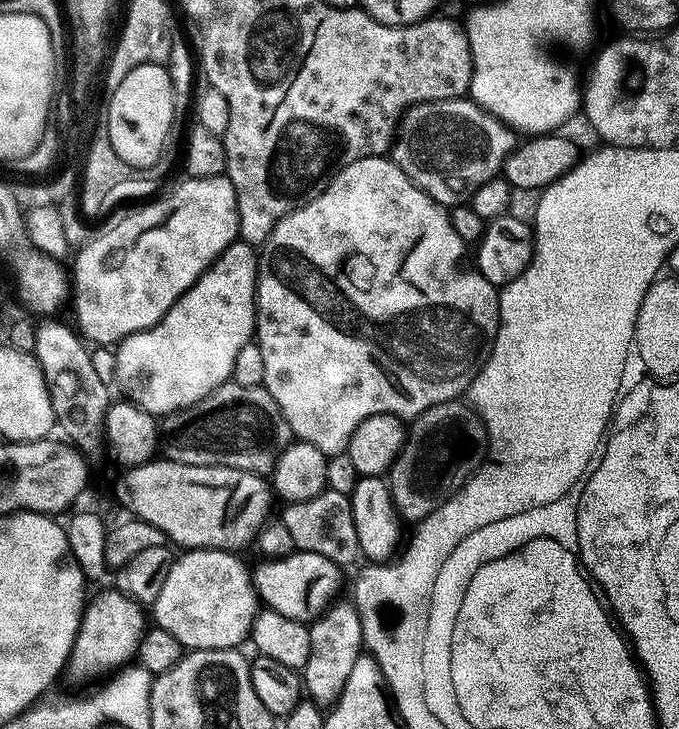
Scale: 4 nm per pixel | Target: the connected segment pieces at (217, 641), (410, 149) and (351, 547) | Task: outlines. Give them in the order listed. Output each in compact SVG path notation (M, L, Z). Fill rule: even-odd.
M193 548L191 550L185 551L184 556L177 555L172 561L170 570L166 574L166 582L162 582L162 591L159 592L158 598L150 606L150 612L156 615L156 620L154 620L155 627L166 630L170 634L174 634L174 638L178 638L178 642L185 649L202 649L202 648L234 648L239 649L241 647L243 640L244 643L249 639L252 623L256 617L258 611L258 597L256 595L256 585L252 582L252 575L249 568L247 569L243 562L239 560L239 555L233 554L231 551L222 548Z
M471 98L459 100L431 100L417 104L405 111L400 117L394 133L394 143L390 149L390 159L430 198L439 204L453 206L471 198L484 183L501 175L504 159L511 154L518 143L518 136L497 116L476 105Z
M325 490L309 500L288 504L285 509L282 519L299 551L322 554L330 558L330 562L341 566L354 563L356 555L361 555L358 535L355 533L352 502L349 497L340 492Z

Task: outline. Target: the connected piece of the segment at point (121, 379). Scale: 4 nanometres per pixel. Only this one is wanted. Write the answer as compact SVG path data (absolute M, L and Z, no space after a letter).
M230 245L155 326L120 342L115 349L116 380L131 403L163 418L231 381L234 358L256 330L257 263L258 252L253 245Z

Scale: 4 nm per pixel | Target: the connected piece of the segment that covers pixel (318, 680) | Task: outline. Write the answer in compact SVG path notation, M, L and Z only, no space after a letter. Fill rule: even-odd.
M344 598L344 601L335 604L325 609L309 625L311 652L307 665L302 670L302 680L307 693L339 695L353 670L354 662L362 652L363 636L361 622L356 619L356 604L350 598Z

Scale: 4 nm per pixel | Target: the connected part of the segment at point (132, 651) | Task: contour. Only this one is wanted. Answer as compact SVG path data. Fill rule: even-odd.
M115 590L100 592L93 600L91 597L87 601L84 615L80 617L80 629L70 657L71 667L81 668L84 672L96 672L99 668L116 670L127 665L135 657L146 631L144 612L145 609L135 600Z

